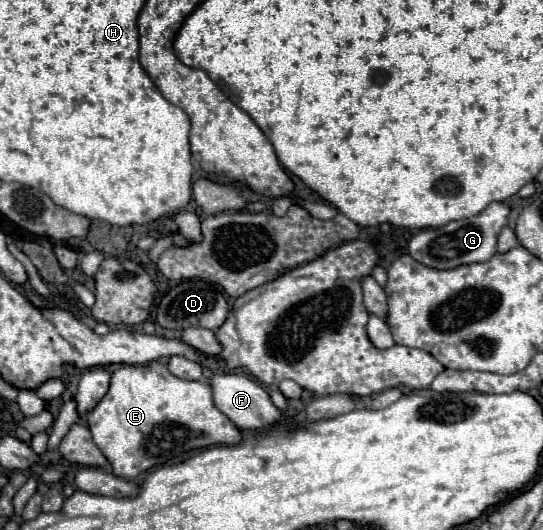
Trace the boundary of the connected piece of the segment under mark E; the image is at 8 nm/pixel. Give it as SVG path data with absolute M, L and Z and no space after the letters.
M161 362L121 366L113 372L109 390L111 396L107 392L85 418L93 442L109 460L113 474L121 478L137 478L181 452L211 444L231 446L241 440L235 424L213 406L209 384L179 380Z

